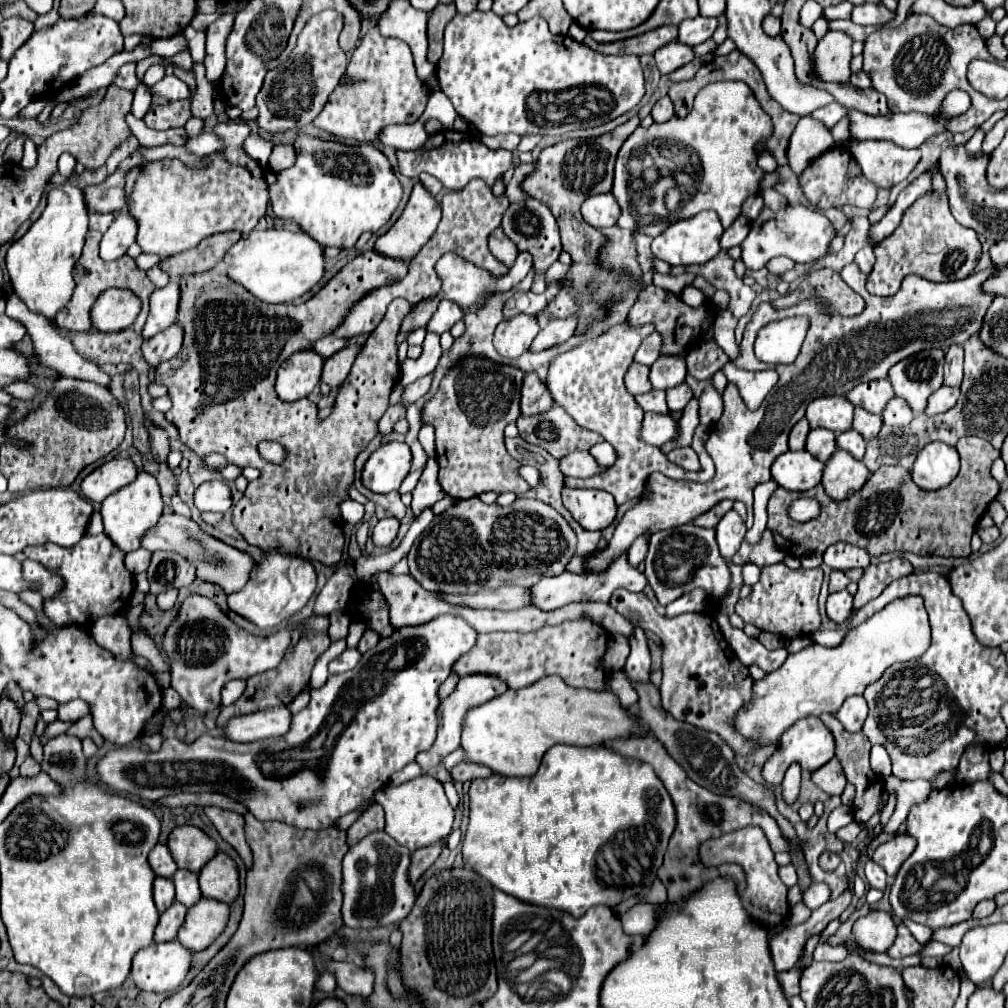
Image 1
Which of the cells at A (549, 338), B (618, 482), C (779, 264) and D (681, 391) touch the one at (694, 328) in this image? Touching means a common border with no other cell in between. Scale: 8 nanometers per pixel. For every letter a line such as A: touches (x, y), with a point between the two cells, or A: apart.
A: apart
B: touches (642, 325)
C: apart
D: apart

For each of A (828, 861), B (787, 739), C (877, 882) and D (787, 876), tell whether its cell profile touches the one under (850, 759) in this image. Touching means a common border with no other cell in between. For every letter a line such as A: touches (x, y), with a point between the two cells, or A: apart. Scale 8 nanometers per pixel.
A: apart
B: touches (830, 734)
C: apart
D: apart

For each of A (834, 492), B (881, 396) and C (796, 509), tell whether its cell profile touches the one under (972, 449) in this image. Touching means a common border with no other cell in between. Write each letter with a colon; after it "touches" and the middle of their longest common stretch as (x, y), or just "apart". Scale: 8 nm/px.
A: touches (843, 499)
B: apart
C: touches (806, 519)

